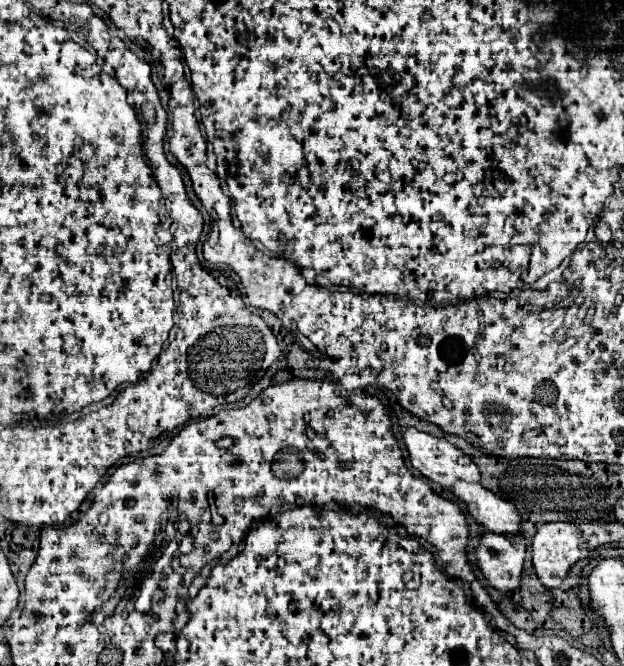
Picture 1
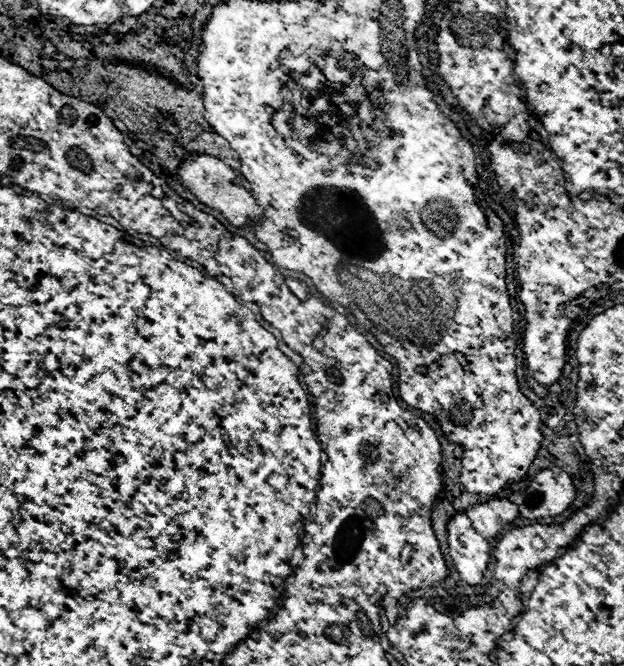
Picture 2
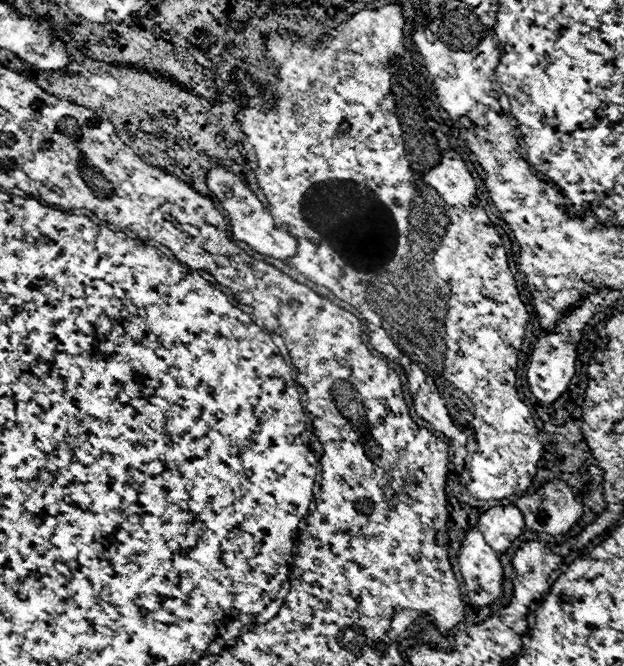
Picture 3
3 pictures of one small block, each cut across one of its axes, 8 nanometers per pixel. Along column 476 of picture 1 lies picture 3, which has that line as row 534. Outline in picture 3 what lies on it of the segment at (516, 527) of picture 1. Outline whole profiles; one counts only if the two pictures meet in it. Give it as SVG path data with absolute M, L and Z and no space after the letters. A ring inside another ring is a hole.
M496 506L480 516L478 530L496 550L496 554L502 554L518 536L522 536L524 516L516 506Z

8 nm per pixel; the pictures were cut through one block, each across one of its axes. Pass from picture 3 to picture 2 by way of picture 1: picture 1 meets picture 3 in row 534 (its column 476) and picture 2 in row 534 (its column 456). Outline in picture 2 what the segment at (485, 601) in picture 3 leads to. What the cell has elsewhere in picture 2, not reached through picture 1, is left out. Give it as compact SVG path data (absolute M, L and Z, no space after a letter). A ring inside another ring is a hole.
M464 512L448 522L448 548L460 578L470 586L480 586L490 562L490 544L472 528Z

